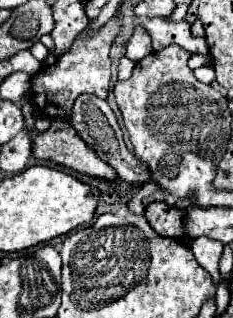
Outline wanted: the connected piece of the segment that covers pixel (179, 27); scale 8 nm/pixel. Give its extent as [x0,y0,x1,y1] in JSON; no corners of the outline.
[135,17,207,55]

